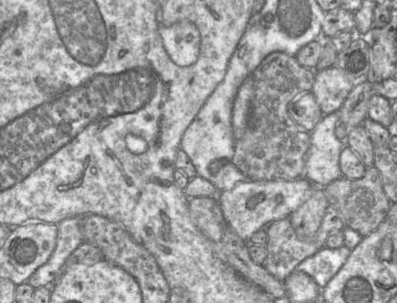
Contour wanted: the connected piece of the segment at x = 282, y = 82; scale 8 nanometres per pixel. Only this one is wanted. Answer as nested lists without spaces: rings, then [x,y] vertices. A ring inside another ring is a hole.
[[[272,52],[261,61],[251,77],[251,111],[243,136],[235,141],[233,164],[247,177],[247,181],[290,181],[305,178],[305,161],[311,132],[292,120],[287,104],[295,96],[311,91],[315,71],[302,66],[293,55]]]

